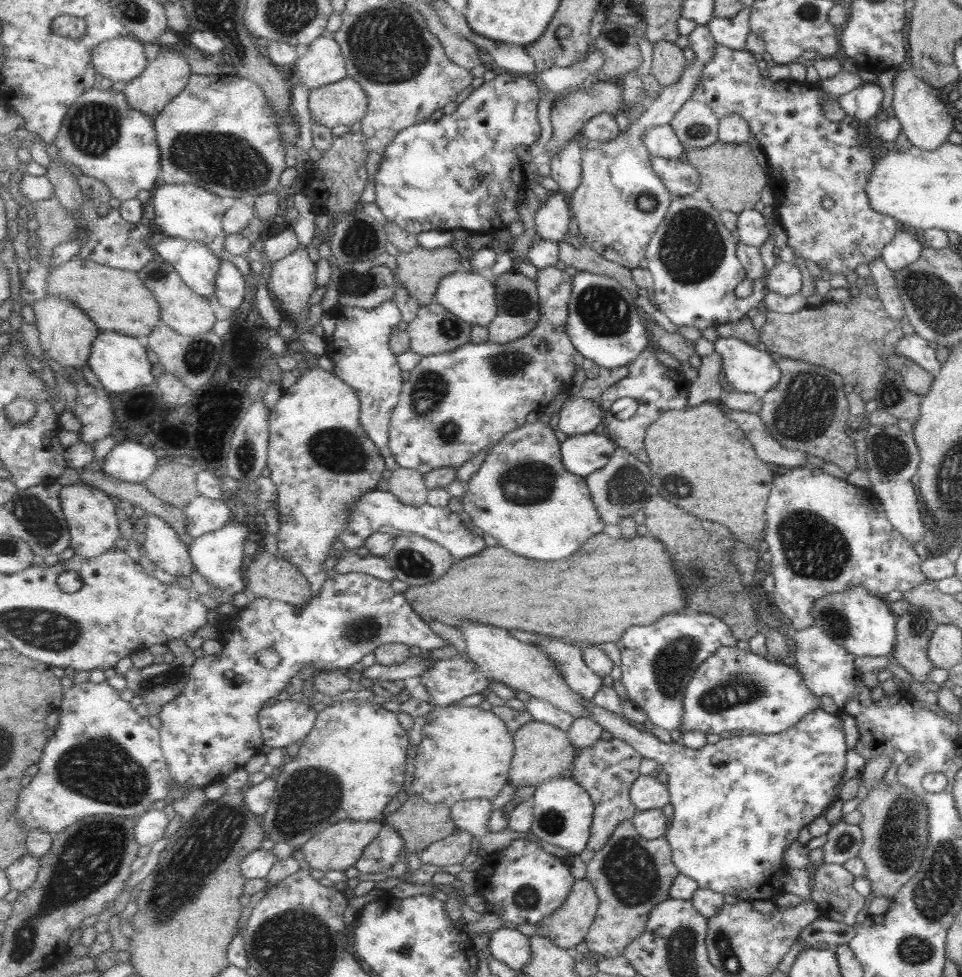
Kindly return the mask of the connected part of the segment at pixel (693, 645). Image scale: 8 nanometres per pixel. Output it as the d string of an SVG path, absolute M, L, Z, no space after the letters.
M675 612L661 616L655 624L633 626L615 644L620 652L622 684L628 697L649 713L651 723L667 731L682 731L684 700L691 676L717 648L736 646L737 641L728 624L708 613L687 616Z

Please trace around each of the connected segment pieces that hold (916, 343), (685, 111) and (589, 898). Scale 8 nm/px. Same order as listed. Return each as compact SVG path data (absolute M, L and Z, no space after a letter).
M917 333L901 336L899 342L895 344L893 353L897 353L898 349L904 350L907 357L913 360L917 366L921 366L923 370L927 370L929 374L936 375L939 372L941 363L935 357L933 348Z
M690 98L670 125L687 149L702 149L718 140L718 118L703 100Z
M583 878L576 880L572 887L572 892L568 895L568 900L553 915L535 925L519 925L517 929L526 936L543 936L551 940L554 944L562 948L575 950L578 944L583 944L584 939L592 928L600 908L600 897L597 895L596 887L591 880Z

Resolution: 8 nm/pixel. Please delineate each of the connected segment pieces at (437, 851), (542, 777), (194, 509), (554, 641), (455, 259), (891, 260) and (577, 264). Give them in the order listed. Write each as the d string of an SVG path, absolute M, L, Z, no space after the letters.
M458 828L457 832L443 840L431 843L419 855L422 864L451 866L461 864L471 852L471 839L469 832Z
M533 720L513 733L516 752L510 770L510 782L518 787L534 786L570 773L579 748L573 745L568 731L555 725Z
M200 494L183 509L188 516L187 529L194 539L223 528L233 517L225 497L213 499Z
M561 637L543 639L535 642L534 646L547 652L552 660L557 662L557 668L561 668L561 674L565 676L564 682L573 692L583 696L585 699L593 699L603 686L603 677L597 675L583 657L584 649L576 645L568 644Z
M450 246L425 249L422 247L414 248L411 252L400 251L396 256L397 268L395 276L401 284L404 284L413 299L417 299L422 305L438 302L437 292L440 287L441 279L445 275L461 270L461 262L466 259L463 253Z
M897 225L893 239L881 249L880 259L893 272L917 260L921 248L913 234L903 231L901 225Z
M561 241L559 243L559 260L565 266L572 266L579 271L613 277L620 281L634 296L639 296L639 285L633 279L632 269L612 260L607 260L605 256L601 256L589 246L575 248L575 246Z

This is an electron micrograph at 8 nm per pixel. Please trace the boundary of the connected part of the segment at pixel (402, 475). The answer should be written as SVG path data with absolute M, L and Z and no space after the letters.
M400 467L392 472L388 479L388 491L392 492L403 504L423 506L427 504L429 487L423 474L415 470Z

